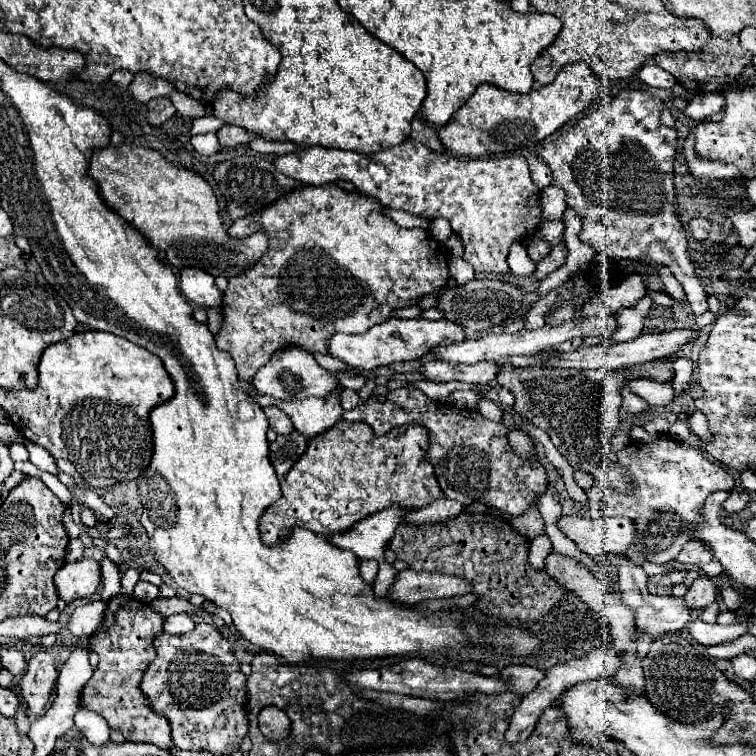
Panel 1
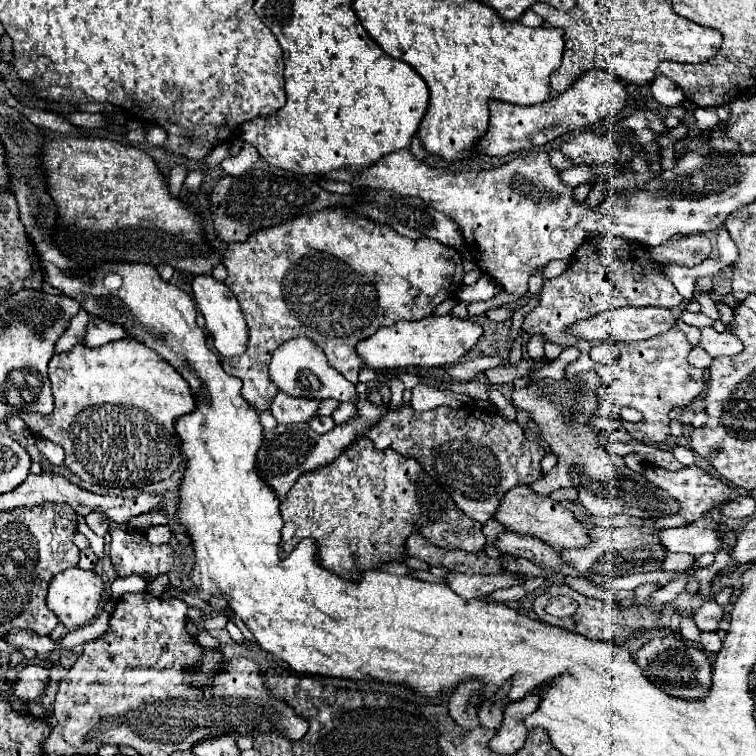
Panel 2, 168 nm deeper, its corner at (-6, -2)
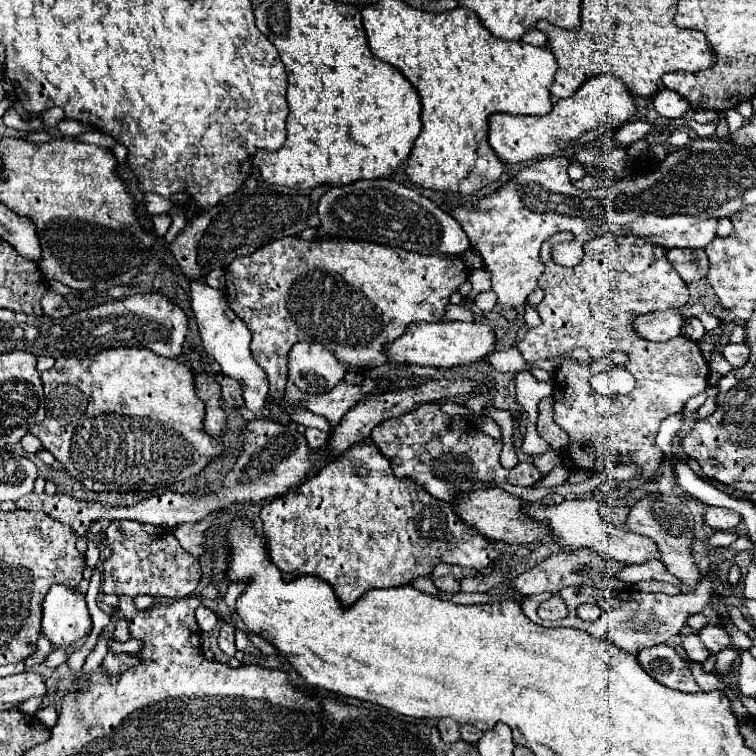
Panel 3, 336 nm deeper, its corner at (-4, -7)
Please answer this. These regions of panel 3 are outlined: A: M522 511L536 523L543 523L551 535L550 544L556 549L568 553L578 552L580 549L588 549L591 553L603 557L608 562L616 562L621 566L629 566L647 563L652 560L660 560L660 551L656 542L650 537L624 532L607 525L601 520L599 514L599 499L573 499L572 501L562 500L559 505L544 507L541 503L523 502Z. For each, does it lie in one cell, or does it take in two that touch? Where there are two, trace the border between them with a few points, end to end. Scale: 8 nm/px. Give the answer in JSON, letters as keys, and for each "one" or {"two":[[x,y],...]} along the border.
{"A":"one"}

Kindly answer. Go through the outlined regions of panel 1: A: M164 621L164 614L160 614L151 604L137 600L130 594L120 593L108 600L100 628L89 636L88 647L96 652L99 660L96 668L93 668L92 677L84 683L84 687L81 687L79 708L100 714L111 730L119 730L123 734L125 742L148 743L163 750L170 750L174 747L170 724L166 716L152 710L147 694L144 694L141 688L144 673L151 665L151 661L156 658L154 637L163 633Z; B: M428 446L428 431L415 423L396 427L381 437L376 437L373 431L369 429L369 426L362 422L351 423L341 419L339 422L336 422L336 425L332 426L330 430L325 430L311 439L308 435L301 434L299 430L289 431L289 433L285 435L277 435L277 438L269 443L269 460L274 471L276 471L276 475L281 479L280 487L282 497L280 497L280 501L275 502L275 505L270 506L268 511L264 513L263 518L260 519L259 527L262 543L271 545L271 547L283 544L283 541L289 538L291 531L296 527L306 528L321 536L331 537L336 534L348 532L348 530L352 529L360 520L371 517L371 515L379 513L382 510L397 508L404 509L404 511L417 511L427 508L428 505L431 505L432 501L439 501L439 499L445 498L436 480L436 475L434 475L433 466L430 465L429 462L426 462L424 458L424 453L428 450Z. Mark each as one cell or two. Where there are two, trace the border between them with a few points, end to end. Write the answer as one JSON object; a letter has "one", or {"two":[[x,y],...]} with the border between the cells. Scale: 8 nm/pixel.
{"A":"one","B":{"two":[[310,439],[301,456],[281,479]]}}

